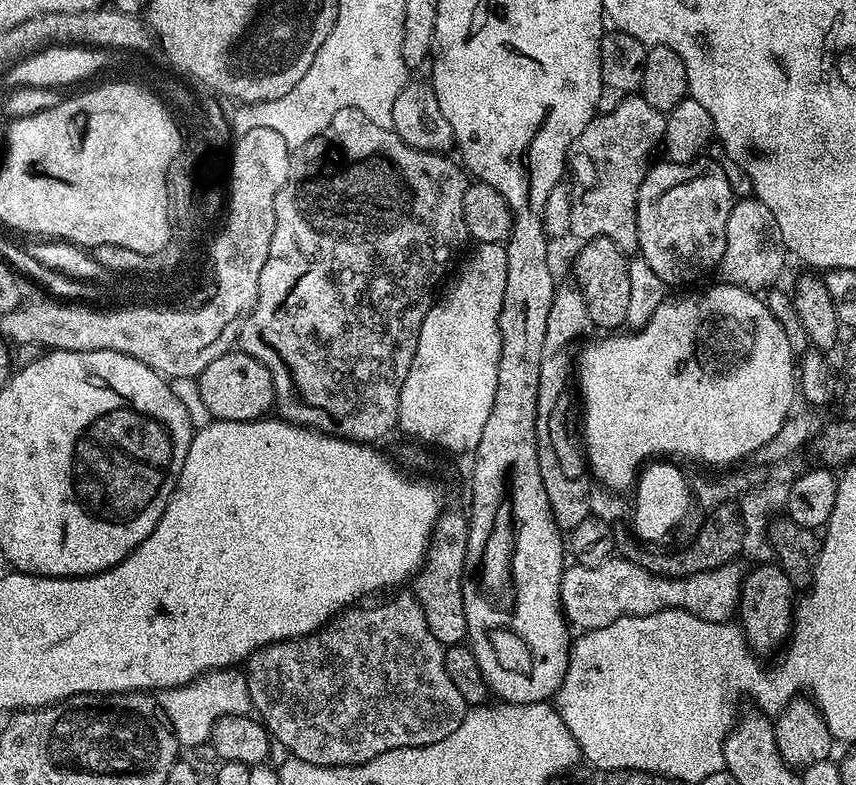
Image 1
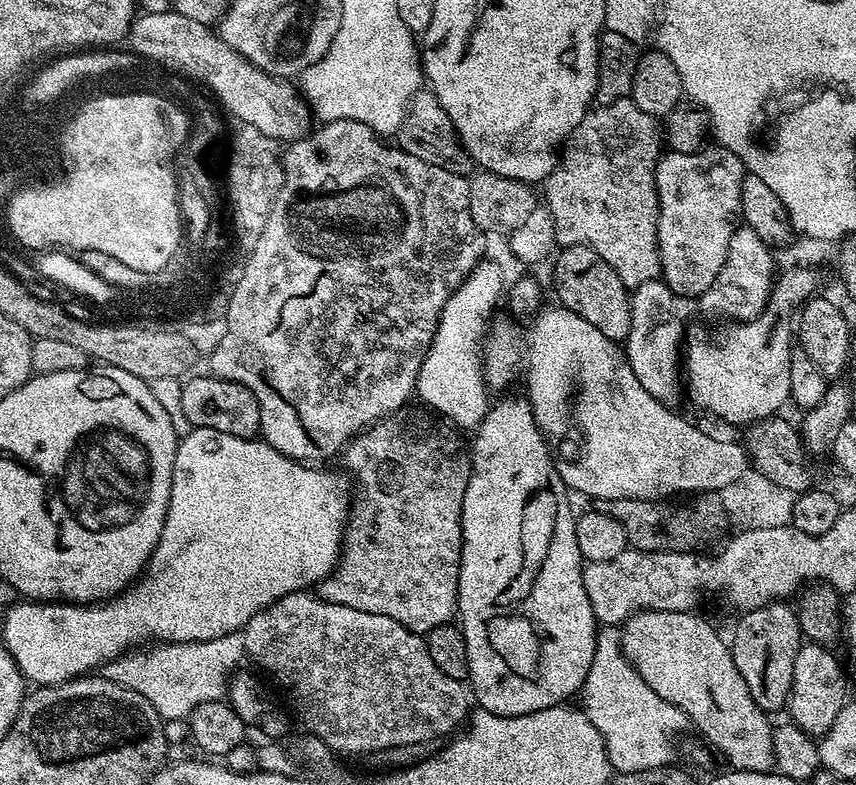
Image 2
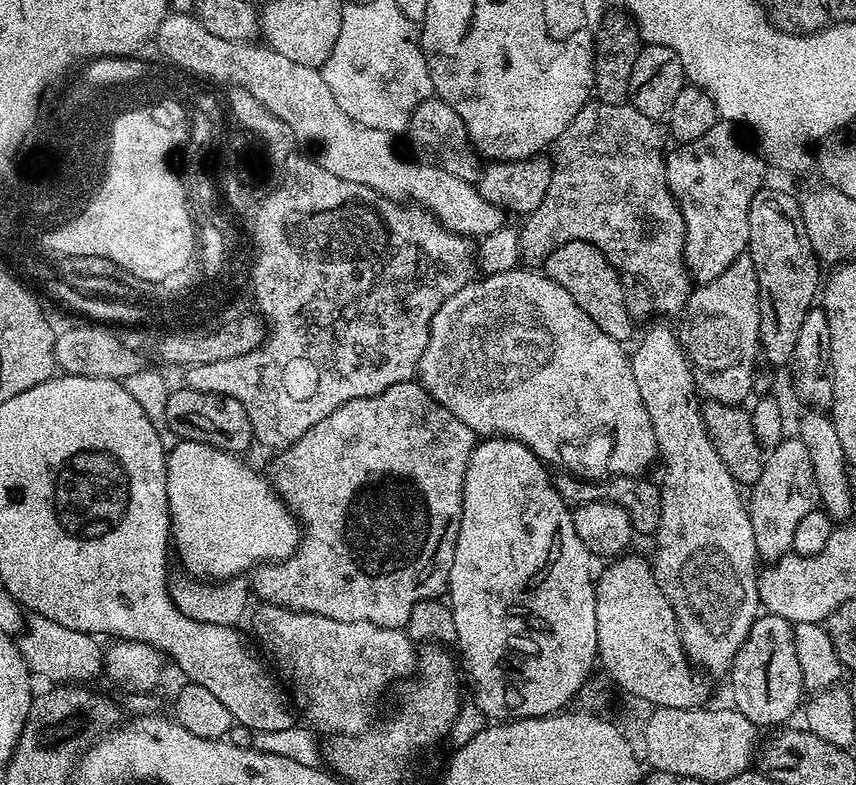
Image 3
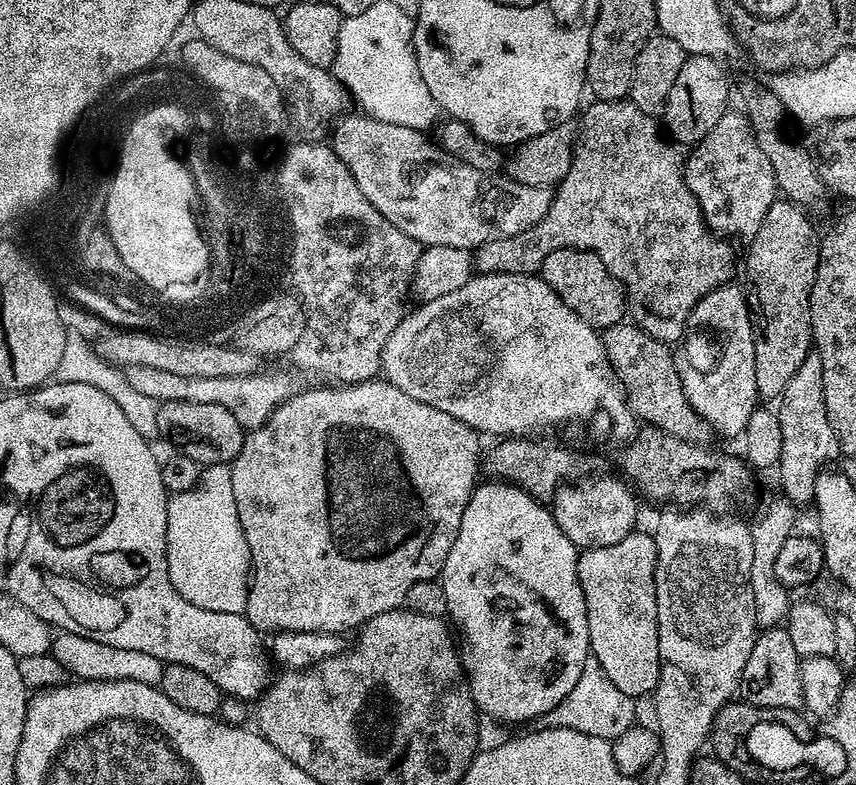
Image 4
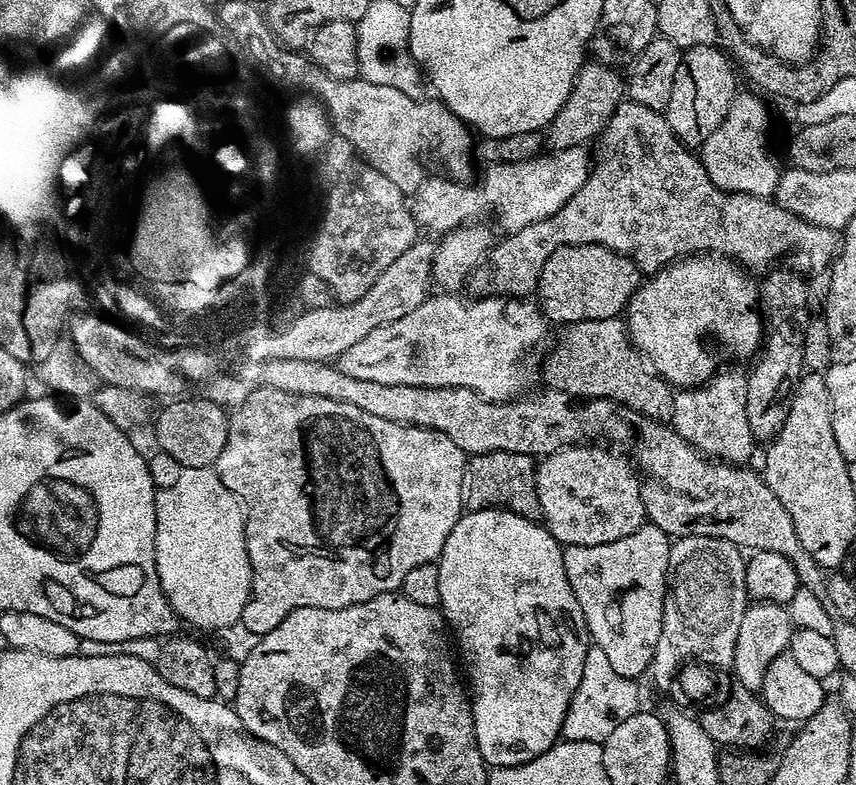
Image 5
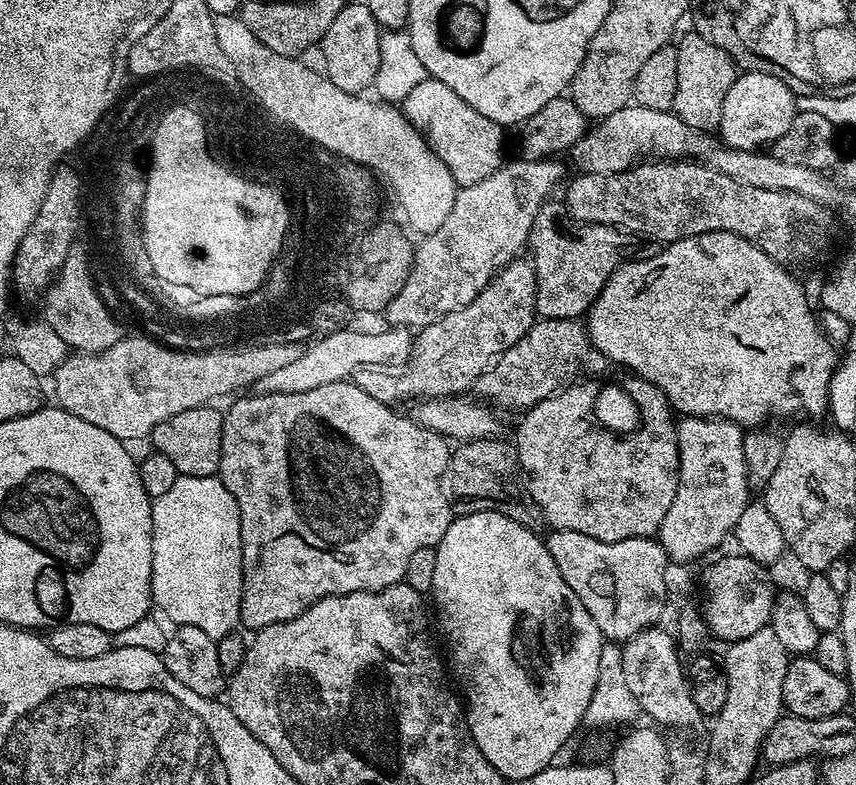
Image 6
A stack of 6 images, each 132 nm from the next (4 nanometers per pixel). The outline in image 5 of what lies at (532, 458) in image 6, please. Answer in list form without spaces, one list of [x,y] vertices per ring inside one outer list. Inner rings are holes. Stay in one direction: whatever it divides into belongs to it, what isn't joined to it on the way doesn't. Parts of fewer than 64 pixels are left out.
[[[581,442],[545,456],[536,464],[536,489],[542,523],[561,546],[602,546],[618,542],[618,538],[634,534],[634,530],[646,523],[640,493],[641,477],[637,469],[619,454],[621,455],[619,451],[596,442]]]

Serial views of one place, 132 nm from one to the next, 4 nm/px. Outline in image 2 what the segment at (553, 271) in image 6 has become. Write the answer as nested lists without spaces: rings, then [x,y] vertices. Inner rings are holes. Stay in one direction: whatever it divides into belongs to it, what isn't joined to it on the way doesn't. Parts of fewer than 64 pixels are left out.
[[[585,244],[567,245],[555,260],[559,303],[574,314],[586,318],[590,326],[598,326],[606,338],[617,342],[627,341],[632,325],[632,297],[629,288],[622,282],[622,278],[618,278],[610,262],[603,260],[594,249]]]

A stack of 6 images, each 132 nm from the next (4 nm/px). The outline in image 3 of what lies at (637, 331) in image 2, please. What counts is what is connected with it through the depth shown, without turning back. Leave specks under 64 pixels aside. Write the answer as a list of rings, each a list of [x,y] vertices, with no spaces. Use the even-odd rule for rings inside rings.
[[[656,322],[653,328],[648,328],[644,332],[644,337],[640,340],[640,345],[636,348],[636,353],[631,353],[632,369],[634,370],[634,382],[638,382],[638,390],[642,394],[642,402],[646,406],[646,414],[650,414],[650,422],[654,426],[654,438],[656,439],[656,451],[659,459],[664,460],[664,480],[659,481],[660,486],[660,521],[654,533],[654,541],[656,540],[656,560],[654,559],[654,571],[656,581],[662,590],[662,594],[666,594],[666,598],[670,602],[670,606],[676,615],[676,621],[680,627],[680,641],[684,647],[684,652],[688,659],[692,661],[697,669],[703,670],[705,673],[720,676],[731,669],[734,658],[738,654],[738,650],[742,646],[742,642],[746,642],[746,634],[750,634],[750,626],[754,626],[757,616],[761,615],[762,605],[760,595],[758,594],[758,586],[756,585],[756,577],[758,575],[758,557],[756,547],[754,546],[754,530],[750,526],[750,518],[748,517],[748,509],[746,507],[745,497],[740,497],[742,492],[741,485],[736,483],[736,479],[730,474],[730,470],[726,470],[726,462],[722,462],[722,458],[718,458],[718,450],[714,450],[714,446],[710,442],[710,438],[704,429],[704,417],[702,415],[701,405],[696,404],[696,396],[698,397],[697,384],[694,379],[694,368],[691,368],[689,357],[686,355],[683,343],[668,328],[663,328],[663,323]]]

